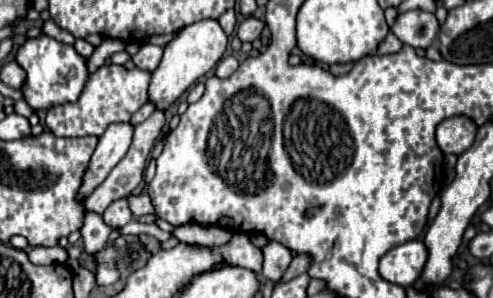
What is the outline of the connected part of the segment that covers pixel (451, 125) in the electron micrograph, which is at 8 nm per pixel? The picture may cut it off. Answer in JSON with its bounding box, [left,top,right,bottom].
[437,117,477,155]

